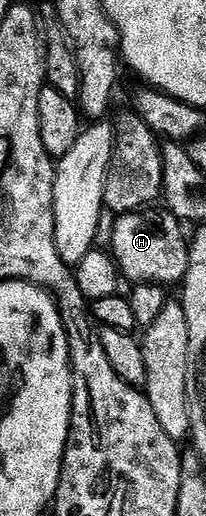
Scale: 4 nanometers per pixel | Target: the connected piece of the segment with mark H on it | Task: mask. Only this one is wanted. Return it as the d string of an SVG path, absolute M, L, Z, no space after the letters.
M161 210L157 216L139 212L125 212L115 217L116 225L112 228L112 245L110 251L116 259L123 279L129 285L168 284L179 285L188 269L189 237L184 237L185 225L175 220L171 212Z

